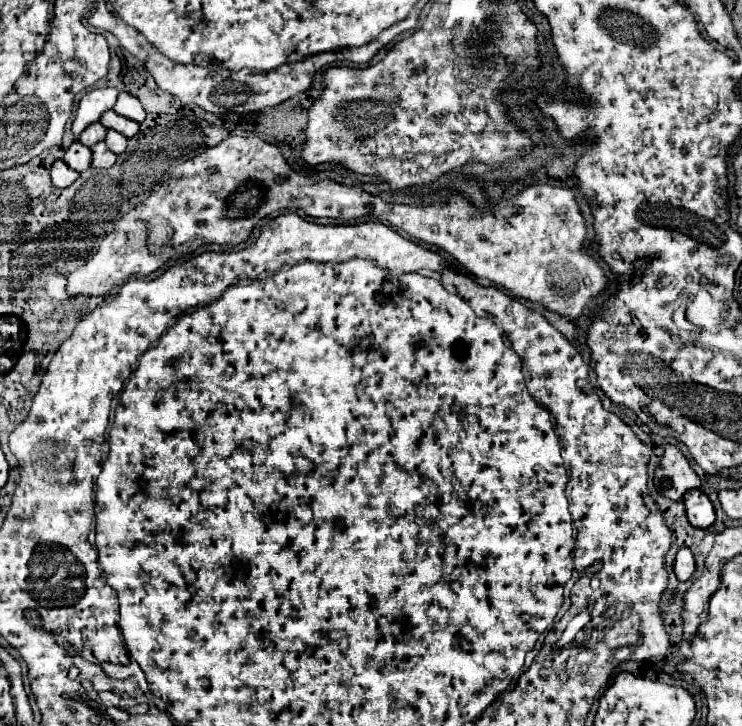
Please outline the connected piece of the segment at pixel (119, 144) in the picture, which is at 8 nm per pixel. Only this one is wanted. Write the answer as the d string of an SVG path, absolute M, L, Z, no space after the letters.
M107 130L107 138L105 138L105 144L115 152L115 154L121 154L127 146L127 138L115 130Z

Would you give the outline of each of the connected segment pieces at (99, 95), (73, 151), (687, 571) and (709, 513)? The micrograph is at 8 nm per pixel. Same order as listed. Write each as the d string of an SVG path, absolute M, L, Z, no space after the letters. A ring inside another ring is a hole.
M97 88L87 92L77 108L77 116L73 120L73 134L79 136L89 124L97 122L99 116L107 110L113 108L115 100L117 100L119 90L117 88Z
M75 140L69 146L69 150L65 152L65 158L63 160L65 160L65 164L69 168L73 168L77 172L83 172L83 170L87 170L91 166L91 150L87 146L83 146L81 142Z
M681 548L675 556L675 562L673 562L673 570L675 570L675 576L677 580L685 582L691 578L691 574L695 572L695 558L691 554L689 548Z
M689 490L683 496L687 518L695 528L709 528L715 522L715 510L711 500L701 490Z

